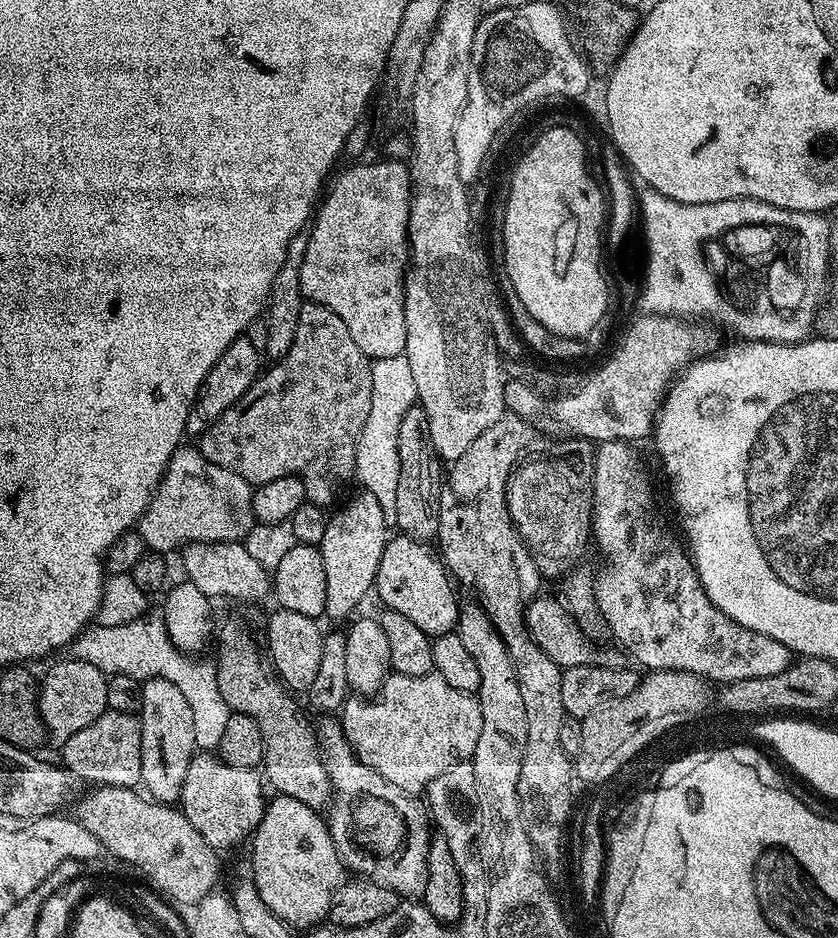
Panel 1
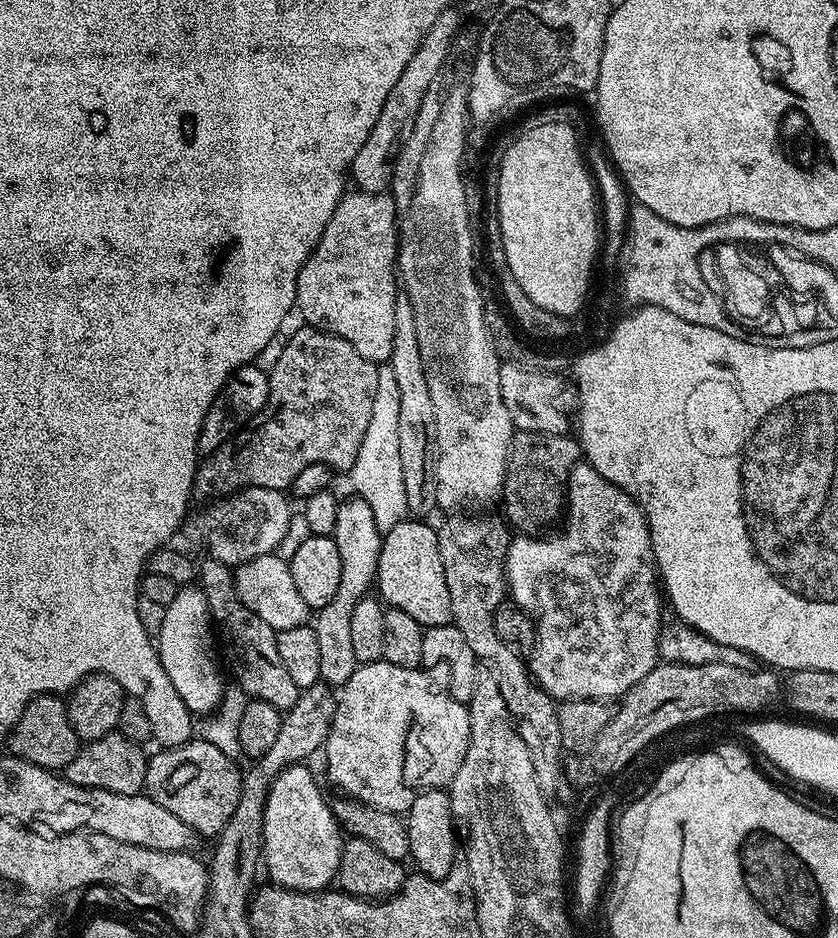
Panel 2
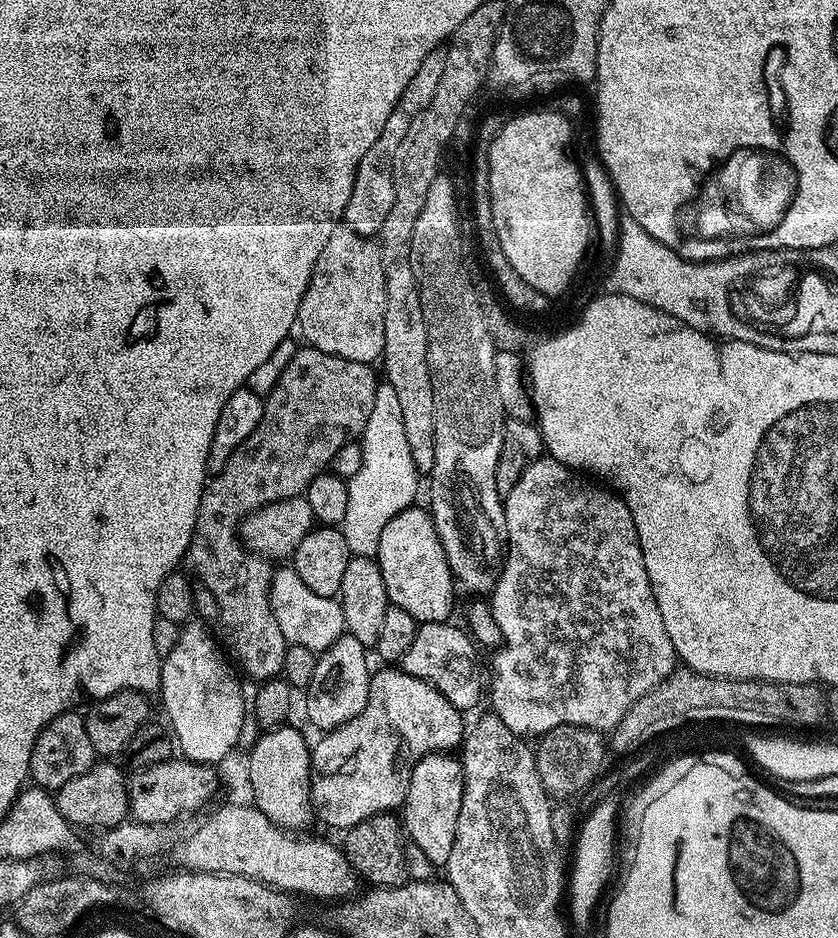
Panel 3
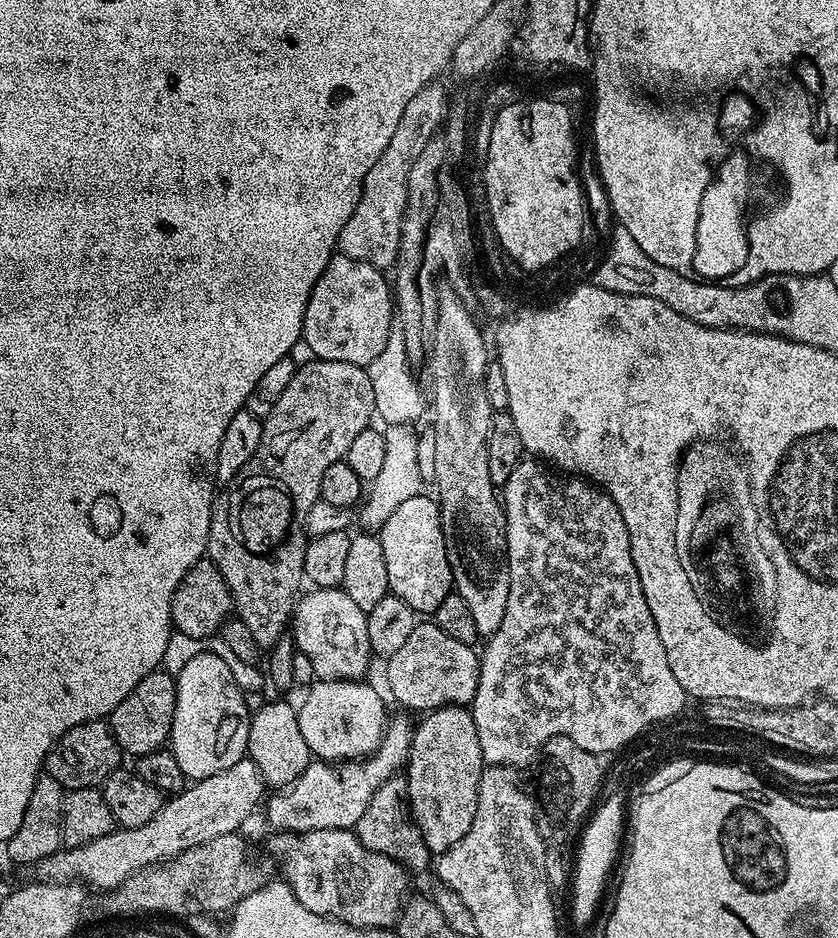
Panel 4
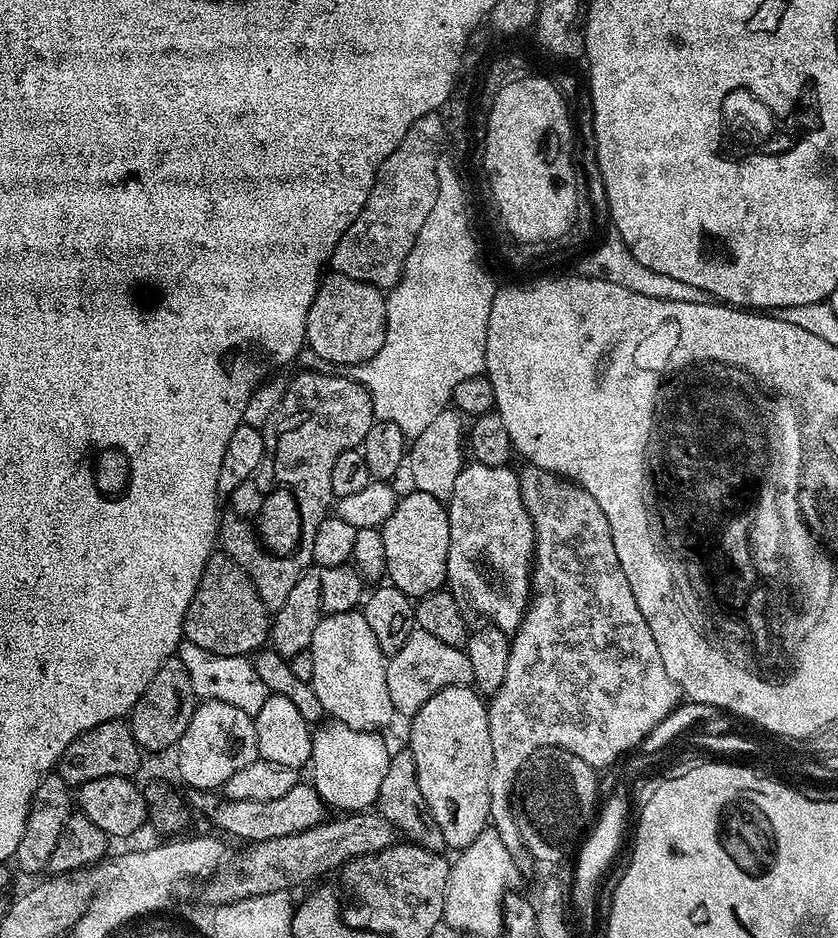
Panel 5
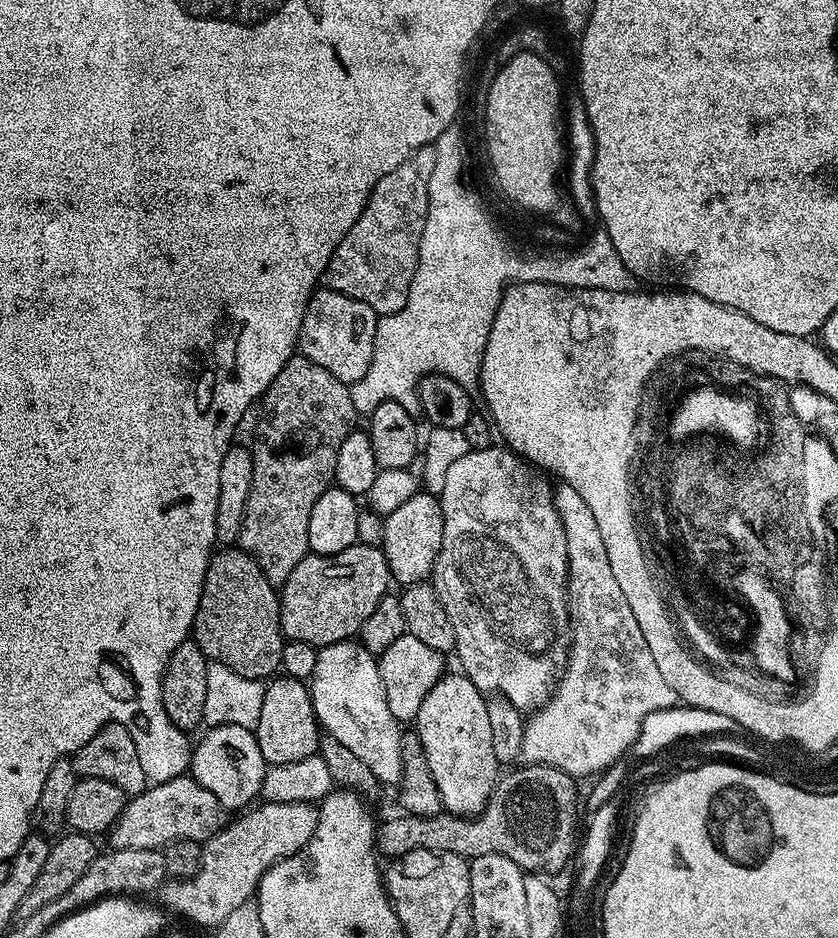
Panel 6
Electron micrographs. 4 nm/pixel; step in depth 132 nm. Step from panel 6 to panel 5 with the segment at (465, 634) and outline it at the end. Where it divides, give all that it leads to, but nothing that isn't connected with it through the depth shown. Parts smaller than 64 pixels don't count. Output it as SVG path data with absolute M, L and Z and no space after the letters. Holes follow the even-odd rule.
M465 463L446 507L450 518L447 587L461 605L481 612L485 621L506 634L515 633L532 594L532 558L536 554L534 522L522 498L517 469Z

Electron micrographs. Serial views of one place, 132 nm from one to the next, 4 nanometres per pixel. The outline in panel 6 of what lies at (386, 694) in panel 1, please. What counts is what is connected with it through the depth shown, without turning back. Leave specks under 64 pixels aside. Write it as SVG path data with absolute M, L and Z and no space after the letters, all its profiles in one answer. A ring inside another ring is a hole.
M185 774L170 782L154 784L131 797L125 803L122 814L110 830L112 848L158 848L175 840L207 842L220 831L222 809L220 803L206 790L206 786Z

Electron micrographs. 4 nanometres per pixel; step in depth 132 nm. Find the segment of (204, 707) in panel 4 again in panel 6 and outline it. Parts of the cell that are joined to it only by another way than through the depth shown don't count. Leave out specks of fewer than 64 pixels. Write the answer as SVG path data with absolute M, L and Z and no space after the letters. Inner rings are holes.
M218 725L209 727L206 732L208 733L200 741L195 741L192 750L192 779L206 786L210 794L214 794L221 809L247 809L260 796L260 786L264 782L266 767L255 731L238 725Z

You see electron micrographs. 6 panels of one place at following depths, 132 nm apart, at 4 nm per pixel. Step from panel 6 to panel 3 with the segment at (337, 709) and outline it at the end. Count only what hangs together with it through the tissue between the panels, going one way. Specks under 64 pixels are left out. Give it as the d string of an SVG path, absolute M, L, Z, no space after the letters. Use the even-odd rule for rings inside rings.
M291 566L277 567L273 571L270 606L274 610L274 618L278 618L278 626L282 629L284 639L289 644L306 646L306 650L319 654L325 652L337 638L345 635L344 615L339 599L314 594L314 590L307 588L306 582L298 578Z

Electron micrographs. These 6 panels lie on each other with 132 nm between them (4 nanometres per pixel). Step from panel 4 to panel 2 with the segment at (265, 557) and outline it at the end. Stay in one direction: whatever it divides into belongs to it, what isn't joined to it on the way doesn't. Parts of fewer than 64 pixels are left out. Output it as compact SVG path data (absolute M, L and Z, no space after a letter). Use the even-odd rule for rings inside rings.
M300 326L296 333L292 332L285 344L285 349L279 355L278 362L274 363L268 372L268 401L266 406L252 417L244 427L238 429L218 450L214 450L208 456L203 457L196 465L196 481L192 483L192 491L195 499L203 502L211 501L213 498L223 498L240 491L241 488L278 488L287 489L299 472L306 470L311 464L339 465L339 460L354 461L358 458L358 446L362 446L362 438L366 434L366 426L370 426L370 410L374 410L374 390L378 390L378 367L371 360L362 358L350 342L346 342L341 336L335 336L332 332L321 332L320 329L311 326ZM204 558L198 564L198 584L206 594L212 623L218 629L219 639L221 636L228 647L228 660L236 675L233 676L235 683L240 685L245 696L253 700L270 702L270 706L281 710L293 708L302 689L291 680L290 673L278 655L277 632L269 624L262 622L262 618L254 614L254 610L247 608L242 598L238 598L233 569L220 560Z

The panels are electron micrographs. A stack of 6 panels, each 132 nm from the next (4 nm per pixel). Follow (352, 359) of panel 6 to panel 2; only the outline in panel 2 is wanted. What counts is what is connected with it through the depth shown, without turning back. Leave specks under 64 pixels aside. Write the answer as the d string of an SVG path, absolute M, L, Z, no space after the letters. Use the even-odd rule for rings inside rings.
M352 190L338 202L326 230L315 250L306 258L296 283L297 313L304 315L305 325L321 332L341 336L362 358L380 366L391 361L394 350L394 306L398 295L398 209L387 191L361 192Z

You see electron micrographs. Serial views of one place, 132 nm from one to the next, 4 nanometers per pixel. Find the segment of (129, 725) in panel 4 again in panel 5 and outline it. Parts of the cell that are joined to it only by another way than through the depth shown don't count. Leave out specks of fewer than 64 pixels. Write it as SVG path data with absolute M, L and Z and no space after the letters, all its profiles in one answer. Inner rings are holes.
M177 658L167 660L130 713L130 727L140 749L145 753L175 749L190 726L190 718L194 718L197 703L186 666Z

